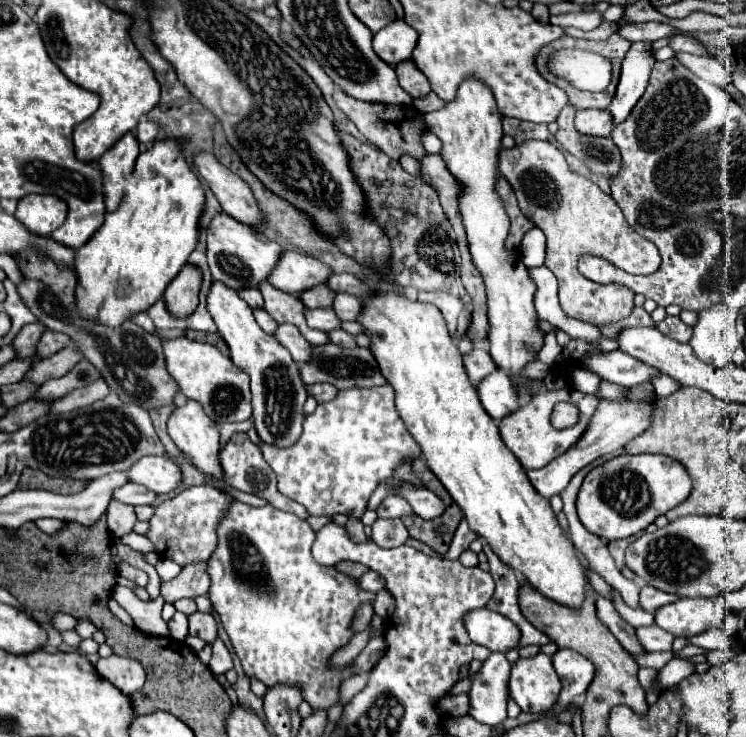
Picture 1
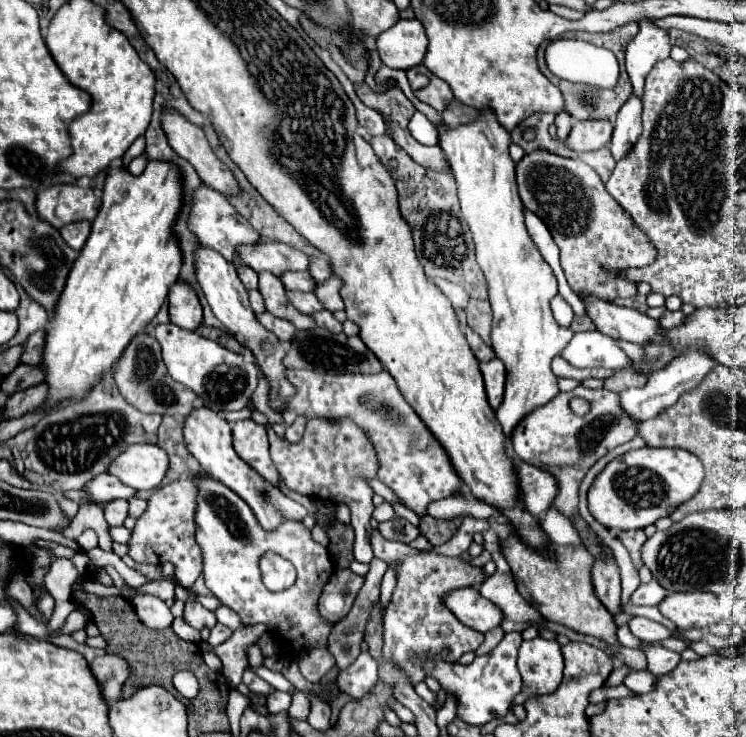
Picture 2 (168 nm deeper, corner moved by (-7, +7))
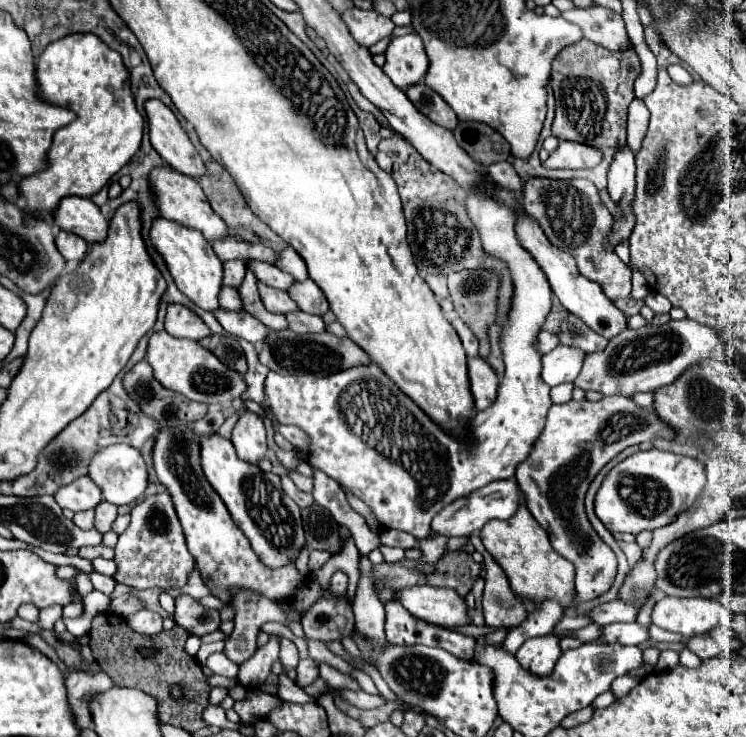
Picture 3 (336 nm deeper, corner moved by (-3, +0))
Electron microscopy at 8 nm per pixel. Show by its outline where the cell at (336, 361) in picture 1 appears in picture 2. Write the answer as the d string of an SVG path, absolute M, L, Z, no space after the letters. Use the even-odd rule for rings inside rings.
M315 328L315 330L301 330L295 332L293 340L287 346L287 354L283 358L283 364L287 368L305 368L305 370L317 370L317 372L333 372L333 374L377 374L383 370L377 356L363 344L359 336L345 336L345 334L329 334L329 330Z

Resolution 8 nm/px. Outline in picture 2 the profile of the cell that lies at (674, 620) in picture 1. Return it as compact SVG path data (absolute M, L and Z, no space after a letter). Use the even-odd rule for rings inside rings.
M673 592L665 596L659 602L659 612L669 618L679 630L689 630L689 628L707 628L715 622L721 625L721 610L719 610L719 600L715 594L709 592Z

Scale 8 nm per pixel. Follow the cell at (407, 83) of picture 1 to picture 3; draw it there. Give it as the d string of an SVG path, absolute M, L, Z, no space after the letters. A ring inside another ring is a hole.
M423 81L417 83L417 85L407 87L405 93L411 99L411 103L423 115L427 115L433 123L437 123L445 129L455 129L455 125L459 123L459 119L455 117L455 111L447 105L447 101L443 101L443 97L439 97L439 93L429 89Z

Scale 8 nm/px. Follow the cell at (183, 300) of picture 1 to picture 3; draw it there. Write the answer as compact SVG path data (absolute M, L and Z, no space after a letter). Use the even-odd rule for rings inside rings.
M177 303L167 307L165 331L171 333L173 337L193 339L193 341L199 341L199 339L209 335L207 325L189 307L183 307L183 305L177 305Z

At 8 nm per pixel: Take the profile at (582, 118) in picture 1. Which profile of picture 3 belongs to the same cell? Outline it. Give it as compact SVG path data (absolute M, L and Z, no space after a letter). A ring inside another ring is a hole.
M561 141L559 147L545 161L551 169L587 169L601 163L601 149L577 143L577 141Z

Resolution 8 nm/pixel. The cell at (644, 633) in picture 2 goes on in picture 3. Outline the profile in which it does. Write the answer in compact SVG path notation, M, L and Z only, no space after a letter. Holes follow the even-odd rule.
M611 623L603 627L603 637L607 643L623 643L623 645L641 645L649 641L649 629L645 625L633 623Z

